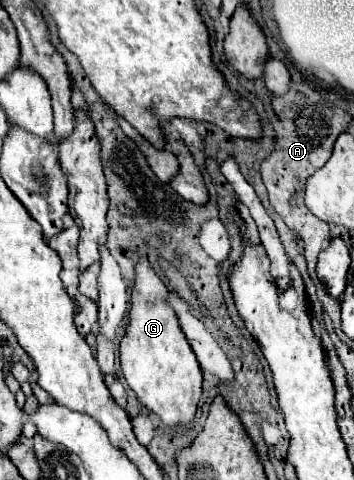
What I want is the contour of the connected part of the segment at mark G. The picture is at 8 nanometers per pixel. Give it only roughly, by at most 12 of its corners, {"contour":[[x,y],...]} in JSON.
{"contour":[[143,256],[121,368],[163,424],[189,424],[201,368]]}

